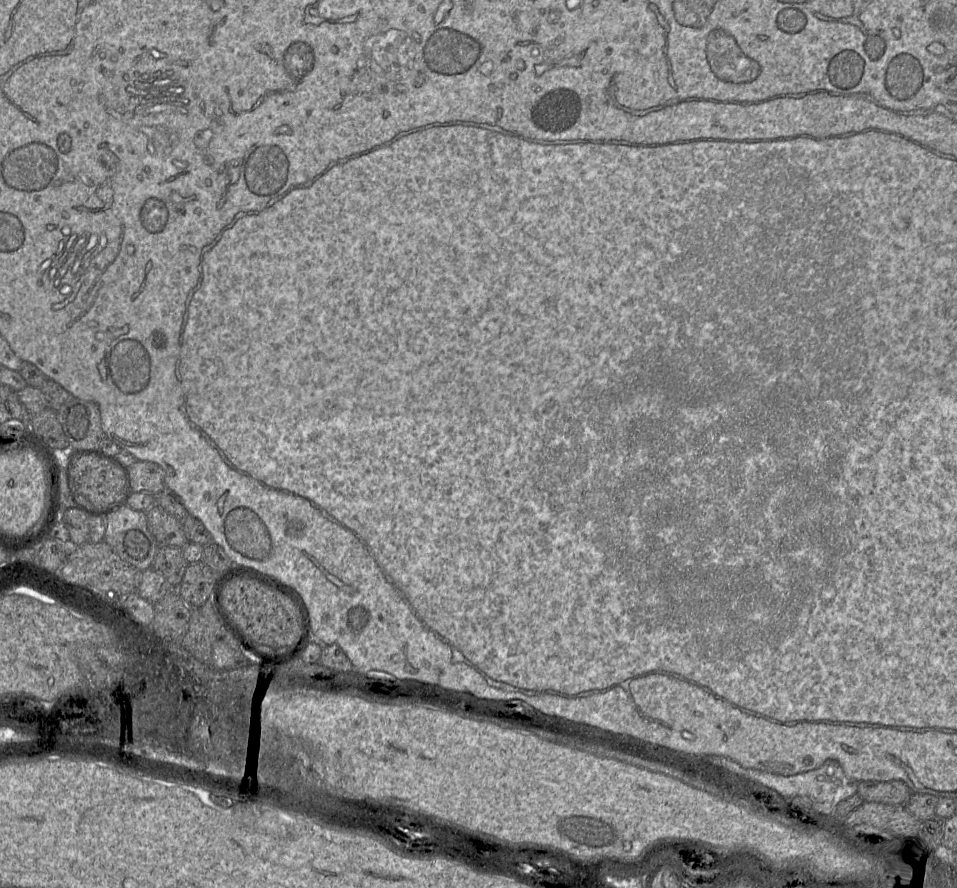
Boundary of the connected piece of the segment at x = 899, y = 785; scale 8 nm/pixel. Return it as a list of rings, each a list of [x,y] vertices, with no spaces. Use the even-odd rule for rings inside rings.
[[[860,781],[857,793],[865,802],[904,805],[913,792],[901,781]]]

